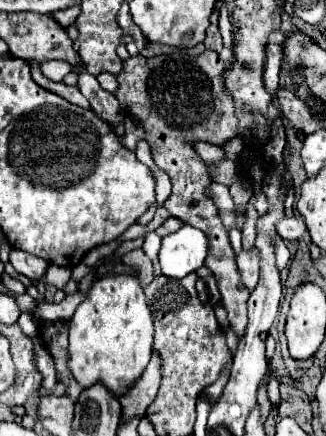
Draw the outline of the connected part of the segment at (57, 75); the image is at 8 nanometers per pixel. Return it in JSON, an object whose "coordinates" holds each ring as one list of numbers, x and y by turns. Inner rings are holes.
{"coordinates":[[50,60,40,65,42,73,54,82,62,82,63,78,72,71,67,62,61,60]]}

